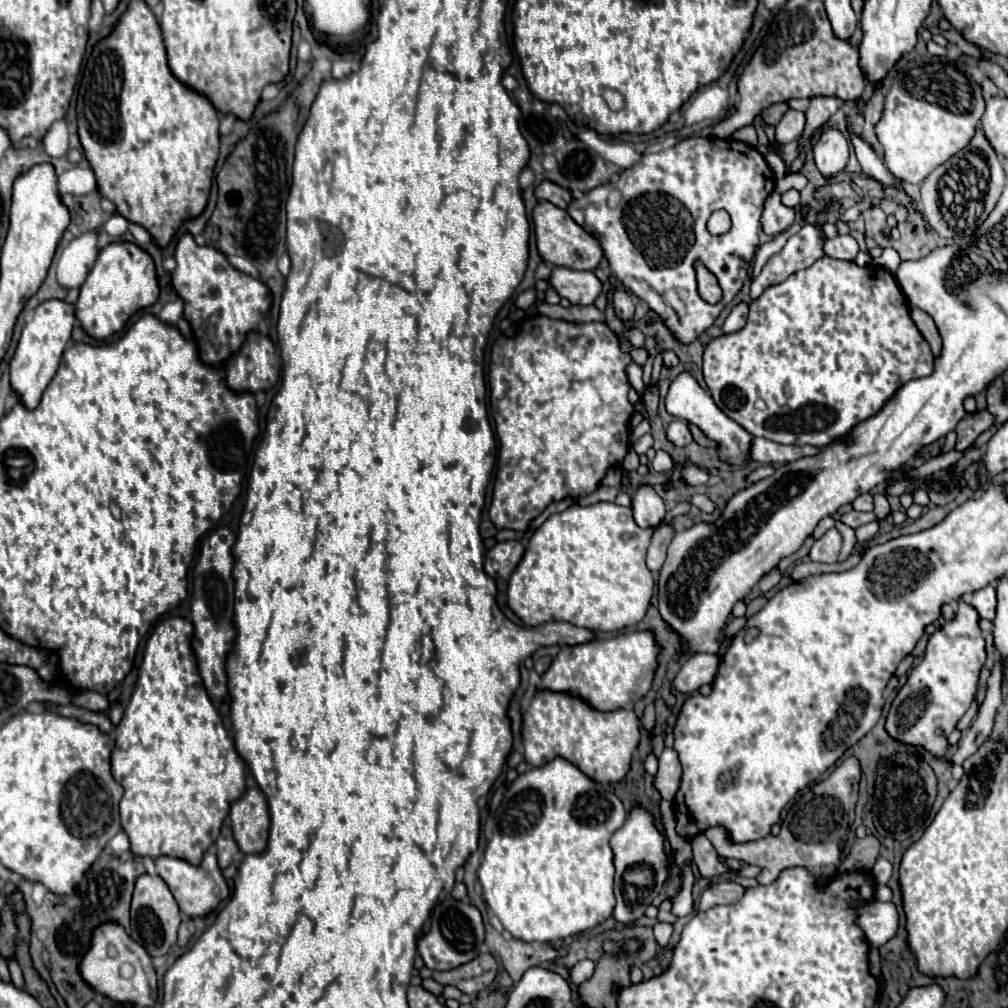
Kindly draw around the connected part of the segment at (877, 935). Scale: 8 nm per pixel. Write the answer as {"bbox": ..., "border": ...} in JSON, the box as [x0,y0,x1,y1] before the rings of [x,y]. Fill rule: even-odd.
{"bbox":[858,902,900,948],"border":[[[870,902],[858,910],[858,926],[866,932],[866,938],[868,938],[870,946],[874,946],[874,948],[884,946],[888,940],[892,940],[896,936],[898,922],[900,922],[900,914],[892,902]]]}

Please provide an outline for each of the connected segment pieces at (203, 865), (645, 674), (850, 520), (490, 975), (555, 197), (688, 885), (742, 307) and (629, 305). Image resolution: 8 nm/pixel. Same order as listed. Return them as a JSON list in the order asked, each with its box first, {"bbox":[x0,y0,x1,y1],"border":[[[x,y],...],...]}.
[{"bbox":[154,850,228,916],"border":[[[212,850],[204,852],[204,858],[198,866],[172,856],[158,856],[154,858],[154,864],[156,864],[156,874],[162,876],[166,884],[170,884],[170,892],[174,894],[180,910],[186,912],[188,916],[204,916],[214,906],[218,906],[220,900],[226,900],[228,896],[228,884],[222,878],[222,872],[216,862],[216,854]]]},{"bbox":[540,632,658,710],"border":[[[628,632],[614,638],[596,638],[576,646],[562,646],[548,672],[542,676],[540,688],[554,692],[570,692],[584,698],[596,710],[632,708],[636,700],[646,696],[652,688],[654,672],[658,668],[658,652],[654,632]]]},{"bbox":[840,510,876,528],"border":[[[852,510],[852,512],[848,512],[848,514],[842,514],[842,516],[840,516],[840,520],[842,520],[846,526],[856,528],[858,524],[864,524],[864,522],[876,520],[876,514],[874,514],[874,512],[870,512],[870,514],[860,514],[860,512]]]},{"bbox":[420,954,498,996],"border":[[[480,954],[476,956],[470,964],[464,964],[462,968],[454,968],[448,972],[436,972],[430,968],[422,968],[420,976],[422,978],[434,978],[440,984],[450,984],[456,986],[460,992],[474,996],[488,988],[498,972],[498,960],[492,954]]]},{"bbox":[534,180,572,208],"border":[[[550,180],[540,182],[540,184],[536,186],[536,190],[534,190],[534,196],[536,196],[538,200],[548,200],[548,202],[560,206],[560,208],[566,208],[566,204],[572,200],[572,196],[570,196],[570,192],[568,192],[566,188],[558,186],[558,184],[550,182]]]},{"bbox":[672,866,694,918],"border":[[[684,866],[684,876],[688,876],[684,880],[684,890],[674,898],[672,902],[672,914],[682,918],[682,916],[690,916],[694,912],[694,898],[692,898],[692,884],[694,884],[694,872],[692,866]]]},{"bbox":[722,304,748,334],"border":[[[738,304],[738,306],[730,312],[730,316],[726,318],[722,330],[724,330],[726,334],[734,334],[734,332],[742,330],[742,328],[746,326],[746,316],[748,316],[748,304]]]},{"bbox":[614,290,634,322],"border":[[[616,290],[614,292],[614,308],[616,308],[616,316],[622,318],[624,322],[630,320],[634,316],[634,300],[626,290]]]}]

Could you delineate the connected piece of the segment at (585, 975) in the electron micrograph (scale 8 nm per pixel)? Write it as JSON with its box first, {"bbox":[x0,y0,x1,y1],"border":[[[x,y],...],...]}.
{"bbox":[570,960,594,984],"border":[[[582,960],[582,962],[578,962],[578,964],[572,968],[570,980],[572,980],[574,984],[582,984],[584,980],[588,980],[588,978],[592,976],[592,972],[594,972],[594,962],[592,962],[592,960]]]}

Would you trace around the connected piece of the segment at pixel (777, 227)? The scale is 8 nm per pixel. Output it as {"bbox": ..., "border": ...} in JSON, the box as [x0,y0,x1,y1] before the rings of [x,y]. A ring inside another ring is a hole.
{"bbox":[762,192,796,236],"border":[[[778,192],[770,194],[762,212],[762,230],[768,236],[776,236],[782,230],[786,230],[794,222],[796,210],[782,204],[782,198]]]}

